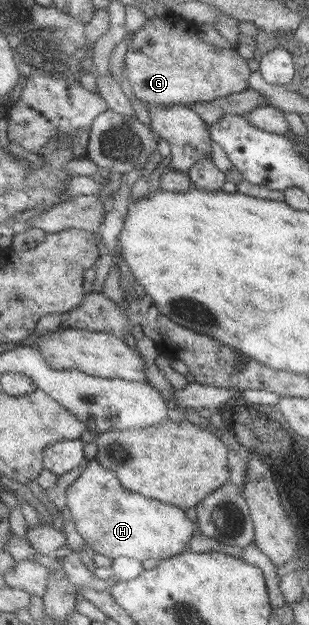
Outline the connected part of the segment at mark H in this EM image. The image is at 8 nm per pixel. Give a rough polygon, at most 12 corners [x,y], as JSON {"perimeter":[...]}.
{"perimeter":[[93,458],[65,490],[84,544],[160,561],[197,530]]}

